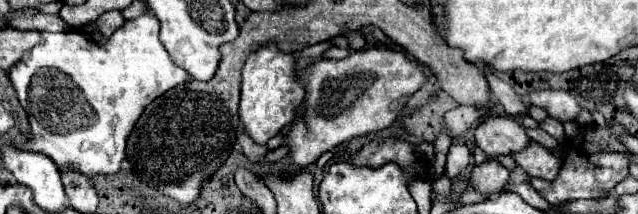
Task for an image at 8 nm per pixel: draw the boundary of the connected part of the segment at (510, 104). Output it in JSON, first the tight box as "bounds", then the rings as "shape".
{"bounds":[487,70,529,116],"shape":[[[487,70],[487,82],[491,88],[491,94],[499,100],[499,104],[505,108],[507,114],[511,116],[519,116],[519,114],[527,114],[529,106],[523,104],[523,100],[519,98],[519,94],[503,80],[499,80],[491,70]]]}

